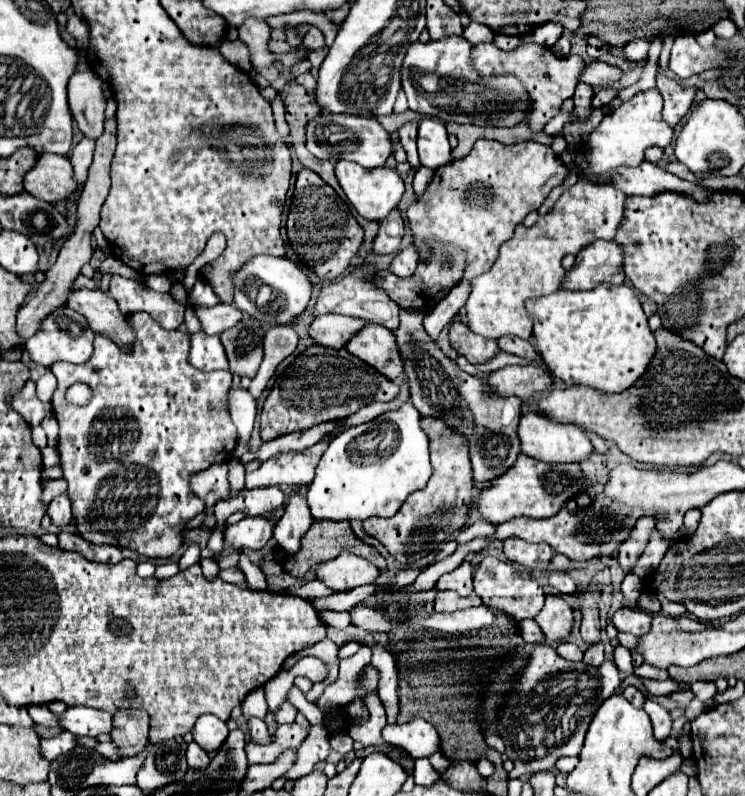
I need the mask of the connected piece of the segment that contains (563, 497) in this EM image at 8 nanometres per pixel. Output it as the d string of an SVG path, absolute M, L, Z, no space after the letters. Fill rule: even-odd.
M521 453L517 457L513 469L509 469L509 473L497 477L497 481L493 481L493 485L489 485L485 491L477 493L479 505L475 509L481 513L481 517L489 519L495 525L515 519L515 517L549 519L557 513L557 509L563 509L571 497L585 493L587 487L589 487L587 477L583 475L579 463L555 465L555 463L537 461L537 459Z

